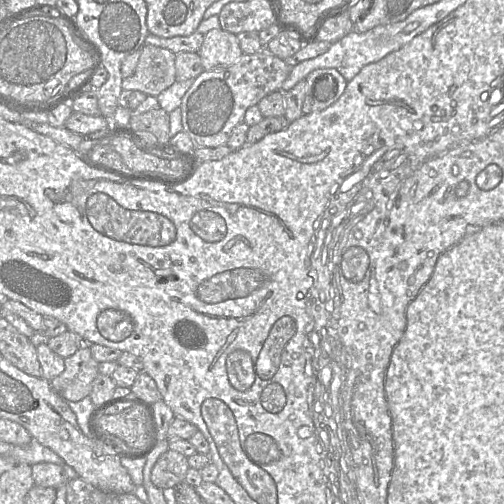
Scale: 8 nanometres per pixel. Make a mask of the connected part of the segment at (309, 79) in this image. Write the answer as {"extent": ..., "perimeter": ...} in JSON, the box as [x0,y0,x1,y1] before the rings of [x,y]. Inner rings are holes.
{"extent":[303,68,348,115],"perimeter":[[[319,68],[306,77],[303,115],[322,111],[334,104],[343,94],[348,81],[335,68]]]}

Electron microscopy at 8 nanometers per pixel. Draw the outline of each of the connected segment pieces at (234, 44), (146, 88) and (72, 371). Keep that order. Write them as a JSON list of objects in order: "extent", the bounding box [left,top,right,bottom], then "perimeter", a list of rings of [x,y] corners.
[{"extent":[198,28,243,70],"perimeter":[[[222,28],[212,29],[204,35],[198,54],[203,69],[219,70],[234,64],[243,54],[235,34]]]},{"extent":[122,44,176,96],"perimeter":[[[144,44],[135,72],[122,80],[122,89],[158,96],[176,81],[175,59],[170,50]]]},{"extent":[50,343,99,402],"perimeter":[[[85,343],[73,355],[64,358],[64,371],[50,381],[51,387],[66,401],[77,402],[90,396],[93,382],[99,374],[99,363],[93,358],[90,347],[90,344]]]}]

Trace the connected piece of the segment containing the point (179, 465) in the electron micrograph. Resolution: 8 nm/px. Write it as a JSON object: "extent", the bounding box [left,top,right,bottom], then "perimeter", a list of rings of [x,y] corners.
{"extent":[151,449,189,490],"perimeter":[[[169,449],[155,463],[151,471],[151,481],[161,490],[174,488],[185,481],[189,468],[188,458],[185,455]]]}

